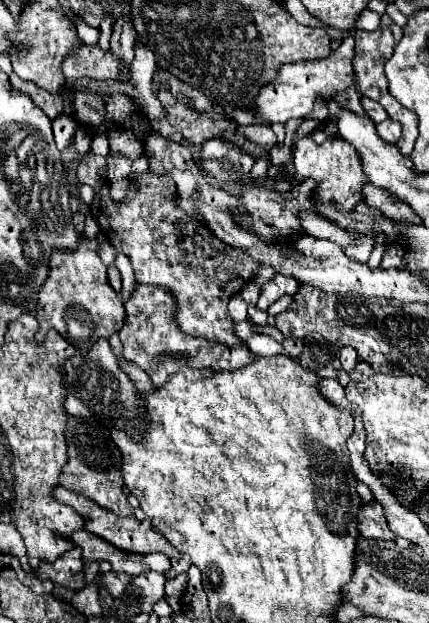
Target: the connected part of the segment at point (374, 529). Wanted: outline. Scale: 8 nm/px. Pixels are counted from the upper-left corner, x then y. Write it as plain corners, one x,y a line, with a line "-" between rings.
370,502
364,504
360,508
360,516
358,516
358,530
364,538
372,538
372,540
396,540
396,534
390,530
384,510
378,502

